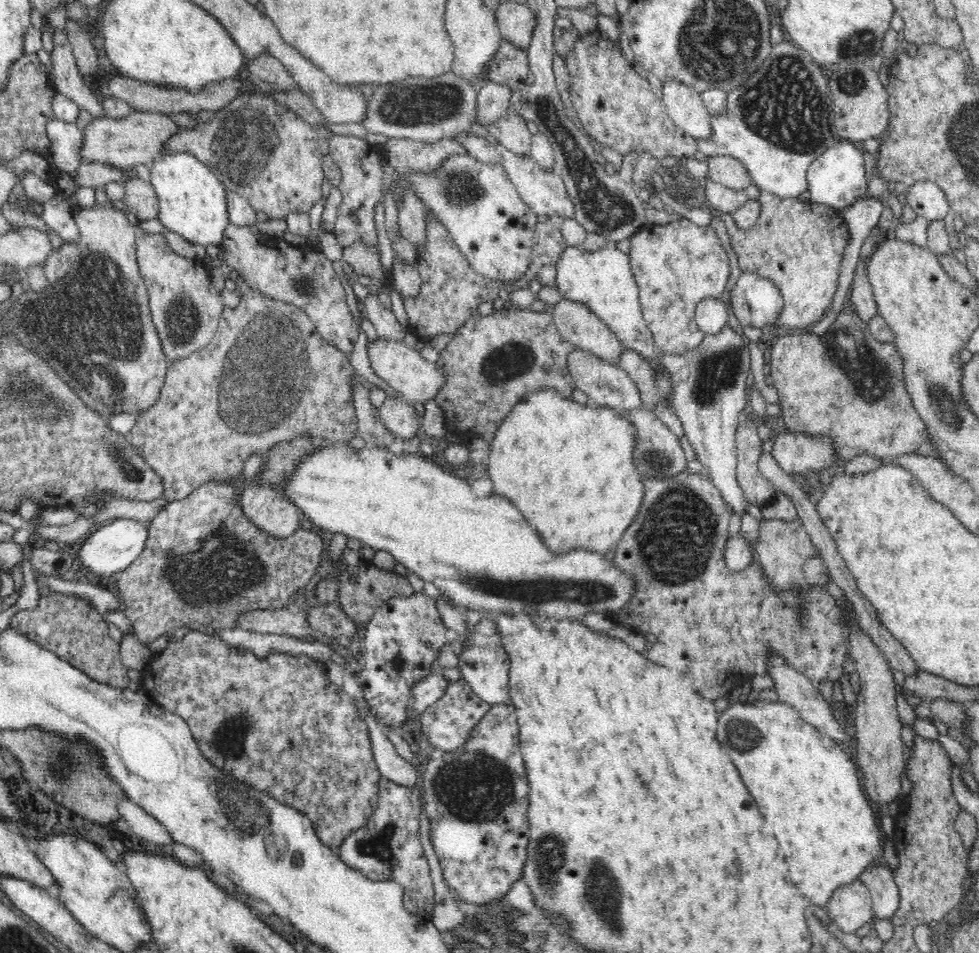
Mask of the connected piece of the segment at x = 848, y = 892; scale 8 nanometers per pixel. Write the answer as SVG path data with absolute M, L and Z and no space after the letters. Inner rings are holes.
M856 880L836 890L823 908L827 910L832 922L844 932L854 934L858 928L875 919L872 901L868 888Z

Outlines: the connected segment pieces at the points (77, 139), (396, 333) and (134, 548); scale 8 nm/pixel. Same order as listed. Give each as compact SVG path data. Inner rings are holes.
M56 116L46 123L46 130L50 139L49 158L52 164L74 178L82 163L80 149L84 144L83 131L75 123L64 122Z
M370 293L364 299L364 306L367 318L372 322L378 336L403 341L409 327L400 324L392 310L384 307L378 295Z
M117 518L106 522L87 537L77 558L92 572L98 573L102 577L108 578L114 572L123 571L144 550L144 544L148 538L148 525L146 524L147 522L138 522L138 520L127 518Z

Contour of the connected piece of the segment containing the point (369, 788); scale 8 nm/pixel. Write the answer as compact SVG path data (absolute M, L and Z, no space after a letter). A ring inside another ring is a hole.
M185 630L174 635L165 650L155 655L150 664L146 666L144 678L146 678L144 688L146 688L148 695L166 710L177 713L186 720L203 755L214 766L221 769L223 773L236 776L238 780L252 782L254 788L268 792L278 802L288 804L290 808L294 806L298 812L302 812L304 816L308 817L319 840L334 853L340 849L340 844L344 843L350 832L367 824L368 818L380 804L381 774L376 761L374 761L374 755L372 755L370 735L368 735L370 731L366 727L366 721L360 717L360 712L353 699L328 679L325 663L322 661L314 660L304 654L290 655L288 653L269 653L267 657L257 658L249 650L229 647L218 636L209 636L200 631Z

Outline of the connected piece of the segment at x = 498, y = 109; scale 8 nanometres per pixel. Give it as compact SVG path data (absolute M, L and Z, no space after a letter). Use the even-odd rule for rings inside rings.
M484 82L476 94L476 116L474 120L481 125L489 125L510 109L512 98L510 87L492 82Z

